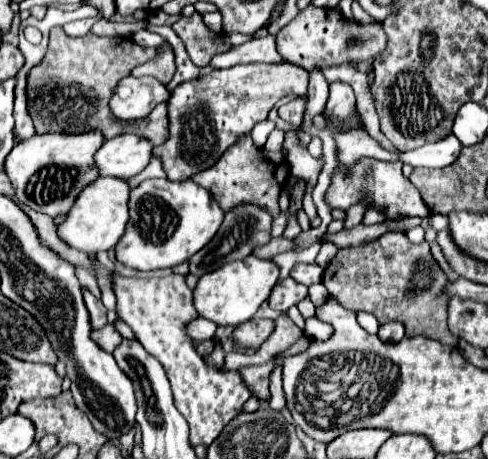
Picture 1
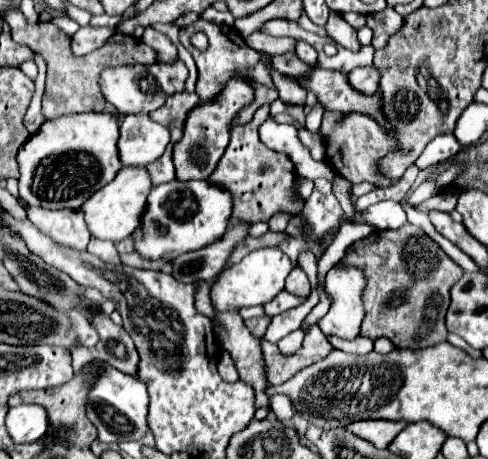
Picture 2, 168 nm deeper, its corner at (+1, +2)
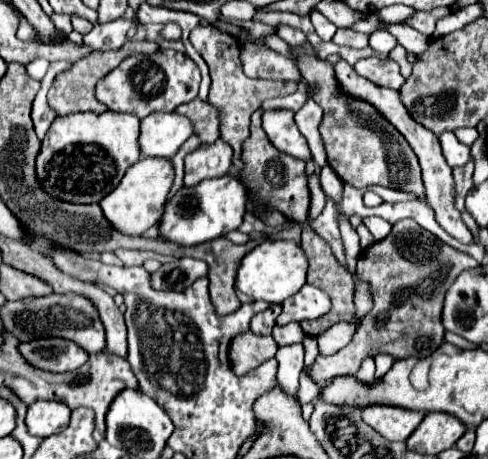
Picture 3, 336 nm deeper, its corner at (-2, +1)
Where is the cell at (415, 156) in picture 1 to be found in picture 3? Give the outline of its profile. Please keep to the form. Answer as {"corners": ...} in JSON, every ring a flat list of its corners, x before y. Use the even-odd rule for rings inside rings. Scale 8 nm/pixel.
{"corners":[[444,131,440,135,440,145,442,145,442,153,444,153,446,161,452,167,464,167,468,163,468,159,470,159,470,147,462,145,452,131]]}

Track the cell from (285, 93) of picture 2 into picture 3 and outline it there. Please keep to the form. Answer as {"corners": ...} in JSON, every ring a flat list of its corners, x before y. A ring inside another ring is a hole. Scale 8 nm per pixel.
{"corners":[[242,41,242,71,252,79,284,79,284,81,300,81,298,67,284,55,268,49,262,43]]}

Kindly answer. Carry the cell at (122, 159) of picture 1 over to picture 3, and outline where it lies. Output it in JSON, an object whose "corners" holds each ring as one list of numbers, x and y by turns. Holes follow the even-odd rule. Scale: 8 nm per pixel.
{"corners":[[150,113,142,119,140,151,148,157,172,157,194,135,194,125,180,113]]}

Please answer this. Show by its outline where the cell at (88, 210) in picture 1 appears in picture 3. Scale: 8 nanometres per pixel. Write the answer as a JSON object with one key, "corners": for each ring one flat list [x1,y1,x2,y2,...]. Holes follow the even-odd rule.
{"corners":[[166,157,140,159,138,165,132,165,126,171,120,185,100,201,104,217,112,223,116,231,124,235,142,235,146,229,150,229,154,223,160,221,166,197,172,189,172,181,174,181,174,165,170,159]]}

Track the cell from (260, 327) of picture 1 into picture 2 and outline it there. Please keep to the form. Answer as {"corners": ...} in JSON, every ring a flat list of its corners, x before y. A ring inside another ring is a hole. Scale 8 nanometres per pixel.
{"corners":[[261,316,261,318,251,318,251,320,245,320,249,332,255,336,255,338,263,338,267,326,269,326,271,318,269,316]]}

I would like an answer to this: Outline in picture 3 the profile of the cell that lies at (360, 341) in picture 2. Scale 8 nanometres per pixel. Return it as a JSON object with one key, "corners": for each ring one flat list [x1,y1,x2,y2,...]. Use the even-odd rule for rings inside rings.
{"corners":[[364,361,364,365,362,365,362,371,356,375,358,377,358,381,360,383,364,383,364,385,374,385,374,361]]}

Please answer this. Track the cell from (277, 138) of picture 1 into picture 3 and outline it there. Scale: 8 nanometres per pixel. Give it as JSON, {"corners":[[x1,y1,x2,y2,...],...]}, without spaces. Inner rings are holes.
{"corners":[[290,109,264,111,262,127,264,127,268,139,272,141,272,145,278,147,280,151,284,151,292,157,298,157,302,161,308,161,312,157,304,135,298,131,298,127,294,123,294,111,290,111]]}

